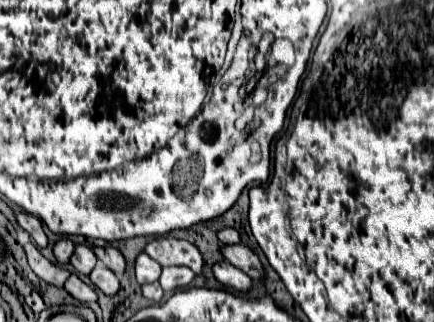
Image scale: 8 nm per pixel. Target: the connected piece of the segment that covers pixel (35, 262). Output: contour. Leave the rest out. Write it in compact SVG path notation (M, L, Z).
M26 243L26 245L24 245L24 249L26 249L28 263L30 263L32 271L34 271L40 279L44 279L44 281L46 281L46 283L50 283L50 285L64 287L66 279L70 277L70 271L68 271L68 269L64 269L64 267L58 267L58 265L50 263L50 261L48 261L40 251L38 251L38 247L36 247L34 243Z

